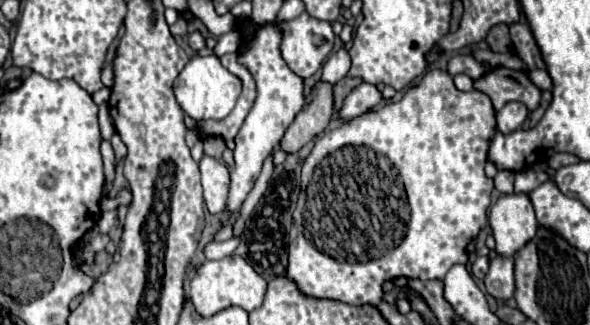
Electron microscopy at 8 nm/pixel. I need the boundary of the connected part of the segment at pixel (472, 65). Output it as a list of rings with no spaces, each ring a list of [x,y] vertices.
[[[454,55],[448,61],[448,73],[456,75],[456,73],[464,73],[472,79],[478,79],[480,75],[486,73],[486,67],[482,63],[478,63],[472,55]]]

